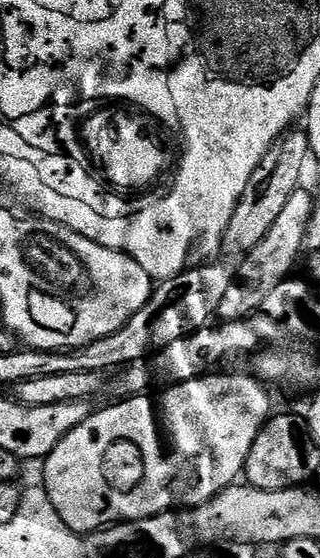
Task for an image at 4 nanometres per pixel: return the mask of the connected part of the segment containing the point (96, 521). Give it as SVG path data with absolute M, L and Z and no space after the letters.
M249 373L246 375L217 374L202 375L200 379L192 379L186 383L170 386L165 389L169 391L163 392L158 397L157 403L155 400L149 399L148 394L143 394L122 398L117 401L121 403L115 404L114 407L105 407L102 411L94 410L87 417L87 421L83 421L75 429L71 429L71 433L67 433L67 437L63 437L63 441L59 441L59 445L55 445L53 452L46 455L43 460L43 466L45 466L43 486L45 492L51 497L51 505L55 505L59 517L63 517L63 521L72 531L92 533L118 523L127 523L134 519L149 519L152 515L163 515L174 509L192 509L215 498L223 488L234 486L242 478L245 462L251 453L251 445L255 445L255 437L271 418L270 388L262 380Z

